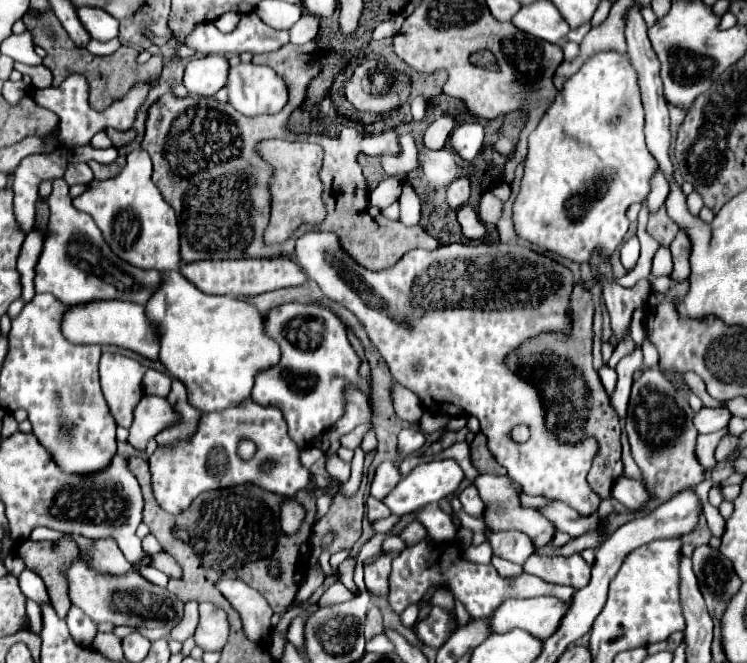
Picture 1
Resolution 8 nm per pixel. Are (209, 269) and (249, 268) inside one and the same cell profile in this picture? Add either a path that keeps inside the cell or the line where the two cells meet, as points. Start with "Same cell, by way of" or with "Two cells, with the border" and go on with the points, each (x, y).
Same cell, by way of (228, 267)

